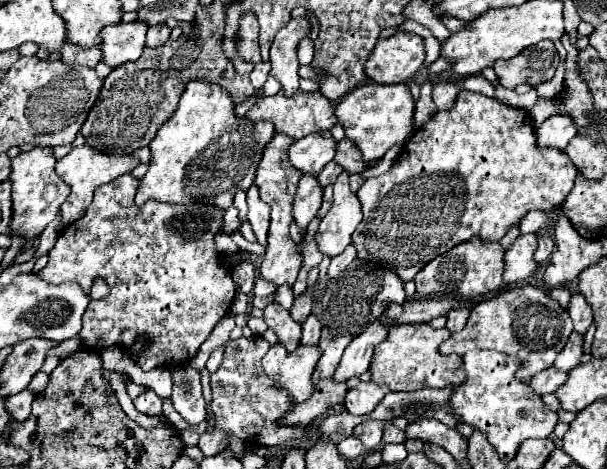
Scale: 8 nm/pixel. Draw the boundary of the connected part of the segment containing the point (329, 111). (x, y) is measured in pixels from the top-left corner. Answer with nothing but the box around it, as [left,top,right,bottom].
[247,91,337,139]

